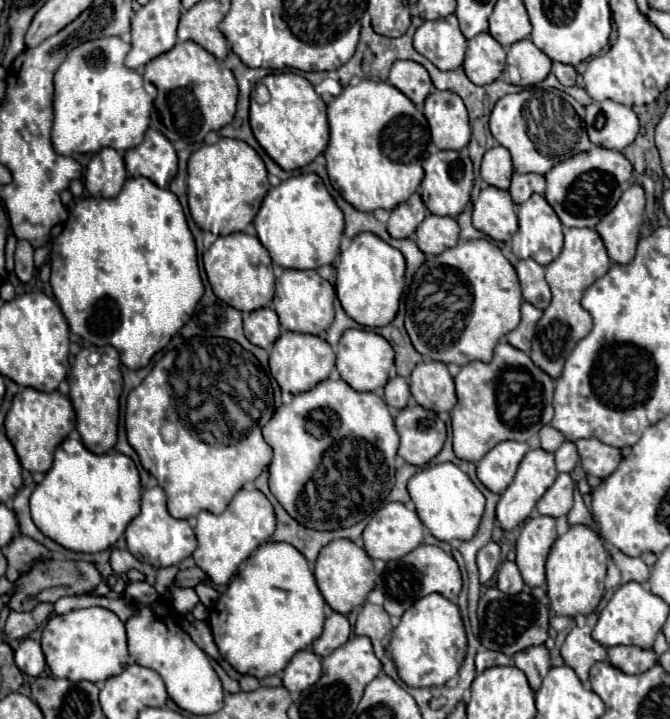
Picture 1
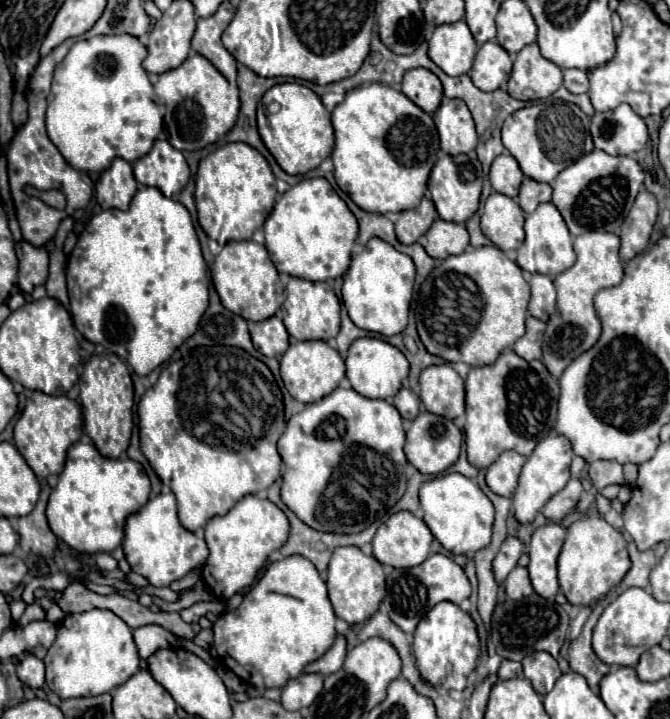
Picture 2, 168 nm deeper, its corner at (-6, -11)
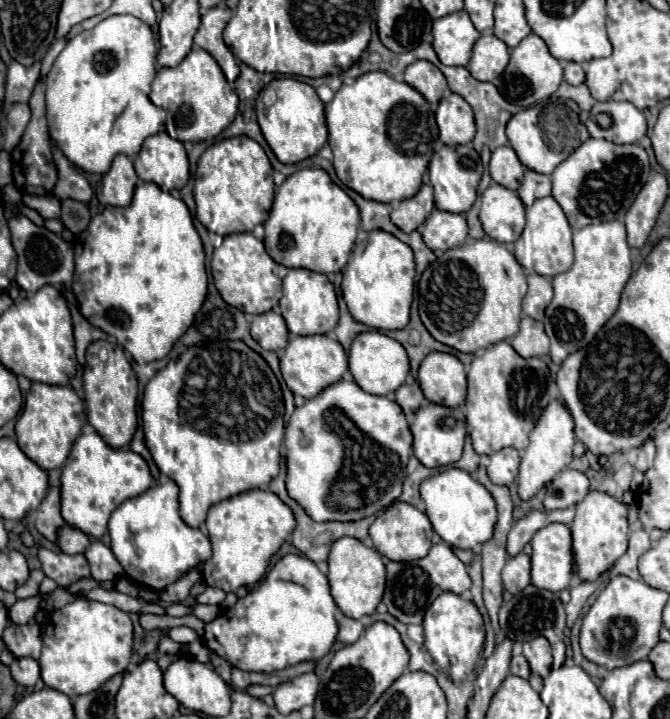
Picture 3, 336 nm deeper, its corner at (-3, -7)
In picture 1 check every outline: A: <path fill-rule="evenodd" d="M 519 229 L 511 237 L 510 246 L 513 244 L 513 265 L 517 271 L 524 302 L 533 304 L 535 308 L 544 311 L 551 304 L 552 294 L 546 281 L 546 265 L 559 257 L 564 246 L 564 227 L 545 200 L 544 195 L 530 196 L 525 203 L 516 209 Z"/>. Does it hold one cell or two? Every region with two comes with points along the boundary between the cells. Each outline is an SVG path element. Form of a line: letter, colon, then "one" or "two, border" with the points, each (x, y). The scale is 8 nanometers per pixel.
A: two, border (515, 259), (534, 259), (545, 267)

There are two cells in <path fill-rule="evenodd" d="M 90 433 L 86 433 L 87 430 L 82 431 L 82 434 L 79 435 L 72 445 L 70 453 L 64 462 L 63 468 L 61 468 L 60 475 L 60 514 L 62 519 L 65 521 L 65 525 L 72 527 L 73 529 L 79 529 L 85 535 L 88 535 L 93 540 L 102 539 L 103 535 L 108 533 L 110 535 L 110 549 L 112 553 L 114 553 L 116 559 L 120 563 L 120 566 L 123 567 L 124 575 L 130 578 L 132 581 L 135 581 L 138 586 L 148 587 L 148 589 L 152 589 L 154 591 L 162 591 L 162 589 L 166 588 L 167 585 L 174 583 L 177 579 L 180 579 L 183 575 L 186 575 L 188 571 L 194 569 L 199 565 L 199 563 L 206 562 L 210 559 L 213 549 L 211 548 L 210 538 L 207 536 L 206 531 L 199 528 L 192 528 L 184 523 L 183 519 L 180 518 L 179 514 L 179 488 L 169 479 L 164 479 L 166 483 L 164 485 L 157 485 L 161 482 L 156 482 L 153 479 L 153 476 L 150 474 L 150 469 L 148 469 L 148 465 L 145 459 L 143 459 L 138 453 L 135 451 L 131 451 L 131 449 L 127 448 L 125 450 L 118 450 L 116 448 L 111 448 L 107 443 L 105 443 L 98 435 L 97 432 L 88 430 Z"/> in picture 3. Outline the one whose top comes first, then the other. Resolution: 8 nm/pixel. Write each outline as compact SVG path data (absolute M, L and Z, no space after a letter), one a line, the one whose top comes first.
M82 431L72 445L70 453L61 468L60 514L65 525L79 529L93 540L102 539L108 532L112 512L124 501L144 494L155 480L145 459L127 448L111 448L97 432Z
M169 479L164 481L164 485L157 485L161 482L156 482L144 494L131 497L120 504L111 514L107 532L111 540L110 549L123 567L124 575L135 581L138 586L158 592L196 568L199 563L206 562L213 553L206 531L202 527L192 528L180 518L179 488L176 483Z

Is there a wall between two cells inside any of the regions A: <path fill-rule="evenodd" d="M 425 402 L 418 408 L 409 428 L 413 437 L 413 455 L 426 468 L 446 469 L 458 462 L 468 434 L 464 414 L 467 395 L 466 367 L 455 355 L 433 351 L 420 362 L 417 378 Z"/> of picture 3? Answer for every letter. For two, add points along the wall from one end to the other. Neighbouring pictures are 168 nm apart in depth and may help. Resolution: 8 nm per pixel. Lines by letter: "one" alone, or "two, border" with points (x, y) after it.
A: two, border (426, 401), (443, 404), (451, 408), (460, 407), (463, 409)

